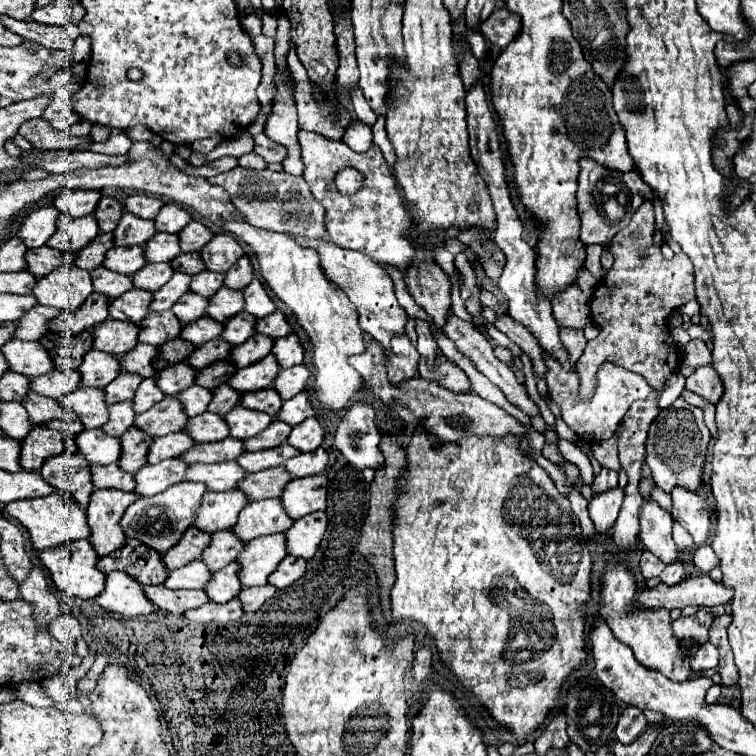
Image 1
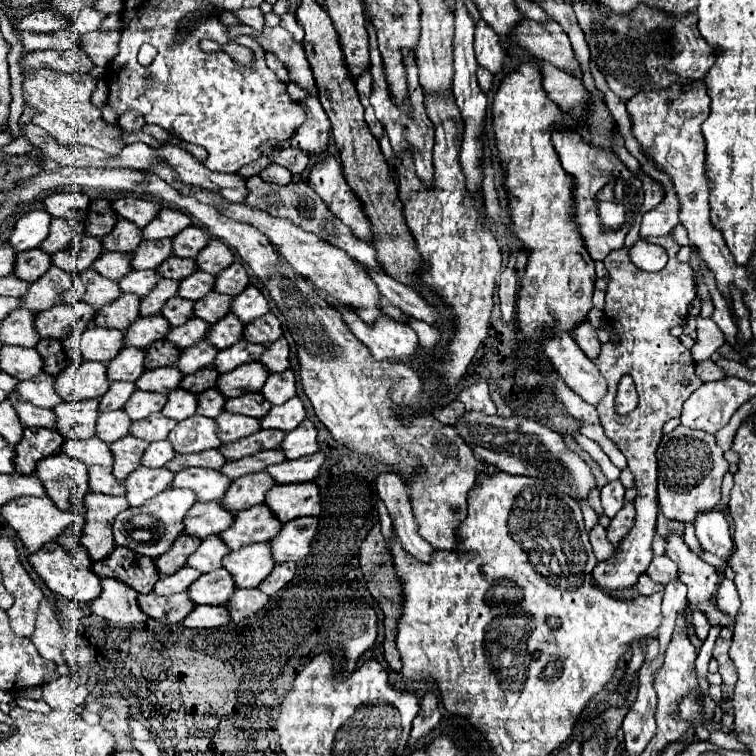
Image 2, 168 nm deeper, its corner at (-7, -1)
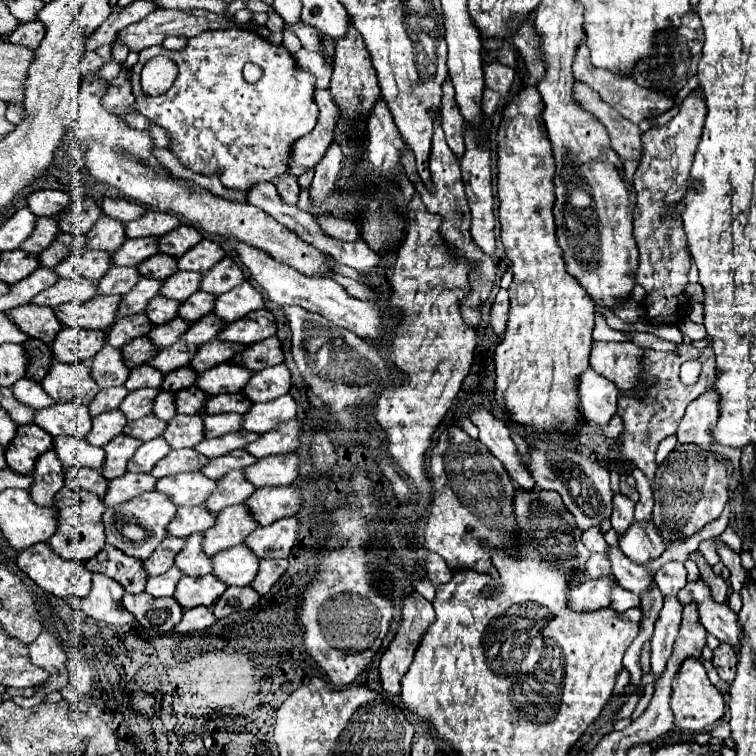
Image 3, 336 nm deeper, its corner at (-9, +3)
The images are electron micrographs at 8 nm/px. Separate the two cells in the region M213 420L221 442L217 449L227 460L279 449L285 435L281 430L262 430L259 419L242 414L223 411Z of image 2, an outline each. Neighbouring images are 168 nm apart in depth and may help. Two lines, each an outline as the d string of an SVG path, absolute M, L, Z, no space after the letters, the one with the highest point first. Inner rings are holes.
M223 411L213 420L217 425L217 435L221 443L246 439L261 430L259 419L242 414Z
M259 430L246 439L236 440L233 443L220 443L217 446L227 460L238 460L265 450L279 449L285 433L281 430Z

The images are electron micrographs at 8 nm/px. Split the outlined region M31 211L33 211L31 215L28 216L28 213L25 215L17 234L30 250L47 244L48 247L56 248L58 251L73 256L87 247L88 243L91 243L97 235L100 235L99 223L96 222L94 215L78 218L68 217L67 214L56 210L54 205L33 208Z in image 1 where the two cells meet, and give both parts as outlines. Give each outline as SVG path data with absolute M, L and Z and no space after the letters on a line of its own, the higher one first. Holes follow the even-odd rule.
M54 205L33 208L31 211L31 215L25 215L17 235L30 250L34 250L45 245L55 233L60 212Z
M60 212L57 230L46 244L48 247L73 256L87 247L97 235L100 235L100 229L94 215L73 218Z

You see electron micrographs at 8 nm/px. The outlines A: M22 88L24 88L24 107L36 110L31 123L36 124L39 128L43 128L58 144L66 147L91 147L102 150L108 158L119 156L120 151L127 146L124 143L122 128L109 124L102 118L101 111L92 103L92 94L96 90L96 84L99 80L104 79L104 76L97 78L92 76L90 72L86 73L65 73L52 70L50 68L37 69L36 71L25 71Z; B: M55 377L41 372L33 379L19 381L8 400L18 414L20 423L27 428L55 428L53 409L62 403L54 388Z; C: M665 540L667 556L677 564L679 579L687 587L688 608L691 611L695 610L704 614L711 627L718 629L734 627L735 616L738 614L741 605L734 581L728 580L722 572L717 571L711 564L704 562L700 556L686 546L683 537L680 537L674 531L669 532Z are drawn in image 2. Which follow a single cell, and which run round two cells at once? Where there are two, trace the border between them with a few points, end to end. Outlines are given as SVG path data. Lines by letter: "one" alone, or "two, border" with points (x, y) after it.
A: one
B: two, border (14, 392), (30, 403), (52, 409)
C: two, border (723, 576), (717, 585), (714, 601), (719, 608), (734, 617)

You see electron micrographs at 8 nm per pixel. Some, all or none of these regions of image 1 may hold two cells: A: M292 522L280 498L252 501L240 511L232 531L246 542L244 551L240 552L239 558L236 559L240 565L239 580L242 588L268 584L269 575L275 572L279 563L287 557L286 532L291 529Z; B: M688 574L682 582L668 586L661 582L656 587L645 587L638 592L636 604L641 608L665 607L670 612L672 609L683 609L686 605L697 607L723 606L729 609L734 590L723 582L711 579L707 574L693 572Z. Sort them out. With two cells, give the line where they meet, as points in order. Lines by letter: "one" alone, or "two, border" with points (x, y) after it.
A: two, border (285, 533), (262, 534), (246, 542)
B: one

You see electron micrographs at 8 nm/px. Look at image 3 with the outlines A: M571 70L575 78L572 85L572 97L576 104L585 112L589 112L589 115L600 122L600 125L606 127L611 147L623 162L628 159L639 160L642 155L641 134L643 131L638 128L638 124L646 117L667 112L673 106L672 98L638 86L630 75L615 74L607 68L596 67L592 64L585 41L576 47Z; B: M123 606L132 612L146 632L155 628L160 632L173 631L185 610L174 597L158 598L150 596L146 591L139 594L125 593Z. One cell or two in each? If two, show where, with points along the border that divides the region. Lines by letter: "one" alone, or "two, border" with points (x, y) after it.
A: two, border (575, 80), (579, 79), (587, 83), (618, 112), (637, 125)
B: one

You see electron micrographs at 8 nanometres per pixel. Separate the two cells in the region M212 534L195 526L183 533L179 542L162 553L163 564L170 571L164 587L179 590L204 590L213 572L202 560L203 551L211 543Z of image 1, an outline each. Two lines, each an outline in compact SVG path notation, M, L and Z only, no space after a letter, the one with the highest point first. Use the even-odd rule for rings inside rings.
M195 526L189 527L183 533L179 542L162 553L163 564L169 571L174 571L193 561L202 559L203 551L211 543L212 534L202 531Z
M198 559L188 565L174 571L170 571L164 587L179 590L204 590L208 580L211 580L213 572L208 570L202 559Z

